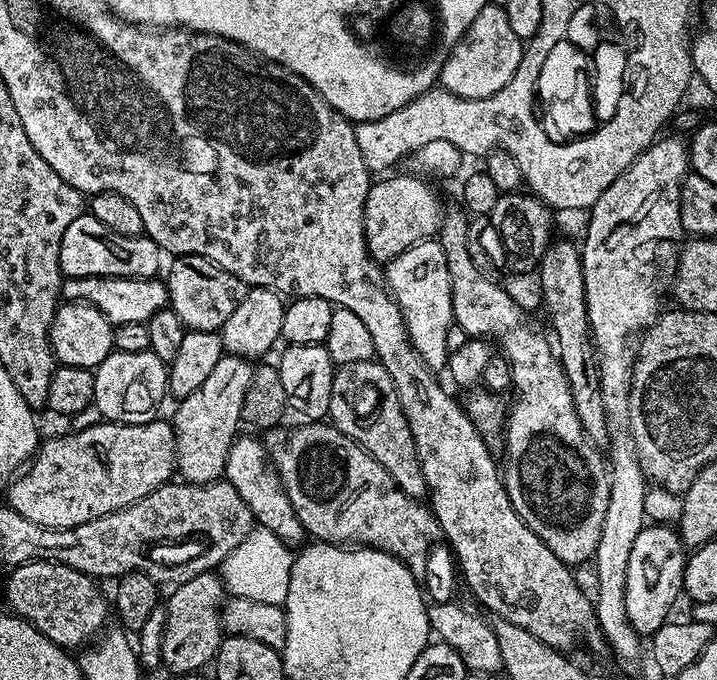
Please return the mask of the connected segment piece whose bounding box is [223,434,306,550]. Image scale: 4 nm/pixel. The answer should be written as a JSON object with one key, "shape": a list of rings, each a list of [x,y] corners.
{"shape":[[[240,434],[233,440],[226,458],[223,479],[227,480],[230,486],[234,486],[234,490],[238,490],[242,502],[246,502],[253,521],[259,527],[270,530],[270,534],[277,536],[286,547],[299,549],[306,540],[302,522],[298,522],[298,514],[290,498],[280,487],[280,473],[270,463],[270,452],[264,449],[263,442],[256,437],[259,435],[248,435],[252,436]]]}

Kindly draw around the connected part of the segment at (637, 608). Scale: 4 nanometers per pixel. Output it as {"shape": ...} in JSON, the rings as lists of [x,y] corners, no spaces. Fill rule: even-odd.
{"shape":[[[646,526],[634,538],[634,550],[630,550],[630,566],[626,566],[626,614],[641,637],[648,638],[666,624],[673,615],[676,599],[681,599],[684,590],[684,562],[686,549],[680,541],[680,533],[672,526]]]}

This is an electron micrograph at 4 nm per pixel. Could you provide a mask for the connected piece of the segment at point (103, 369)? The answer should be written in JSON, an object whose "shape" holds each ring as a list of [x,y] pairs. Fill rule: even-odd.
{"shape":[[[113,350],[94,370],[94,407],[105,421],[117,424],[145,424],[157,415],[156,407],[168,392],[168,364],[158,354],[126,354]]]}

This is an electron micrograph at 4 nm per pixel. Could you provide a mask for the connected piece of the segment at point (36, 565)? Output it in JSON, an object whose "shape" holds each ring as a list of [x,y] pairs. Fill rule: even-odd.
{"shape":[[[26,562],[9,572],[7,607],[58,647],[83,649],[105,631],[108,616],[110,620],[110,600],[100,593],[96,585],[99,583],[93,577],[58,562]]]}

